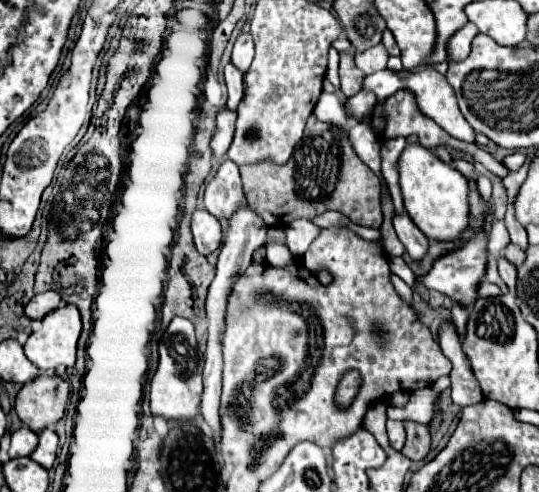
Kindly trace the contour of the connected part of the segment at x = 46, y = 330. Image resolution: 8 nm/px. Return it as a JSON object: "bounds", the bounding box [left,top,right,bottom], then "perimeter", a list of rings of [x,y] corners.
{"bounds":[24,303,82,371],"perimeter":[[[62,303],[58,309],[50,311],[42,321],[40,321],[40,329],[34,331],[26,345],[24,345],[24,353],[26,357],[40,369],[40,371],[48,371],[48,369],[56,369],[60,365],[64,367],[74,367],[76,363],[76,343],[82,331],[82,321],[80,321],[80,313],[74,305]]]}

